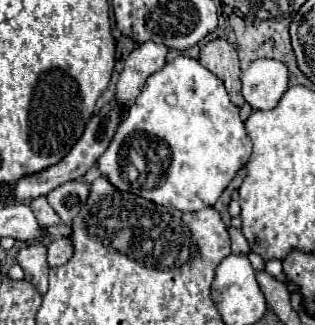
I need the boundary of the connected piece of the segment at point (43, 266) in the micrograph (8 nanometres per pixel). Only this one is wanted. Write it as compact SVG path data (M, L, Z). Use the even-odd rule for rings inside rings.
M31 245L31 247L21 247L17 255L19 265L25 271L25 279L35 285L39 293L47 291L47 249L43 245Z

